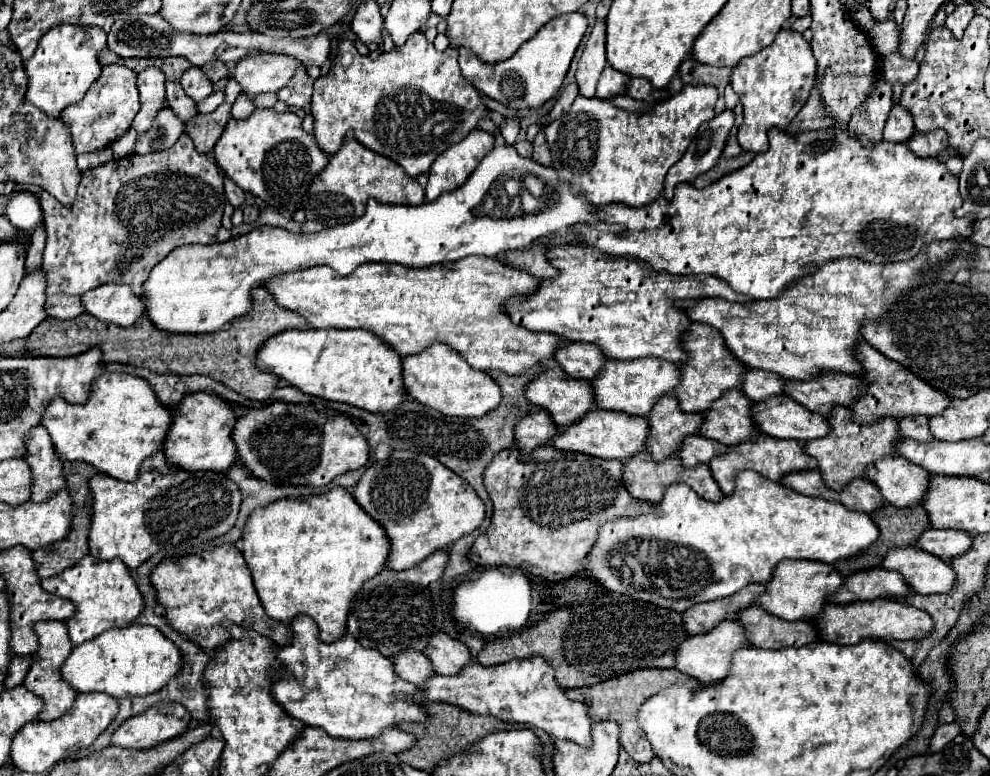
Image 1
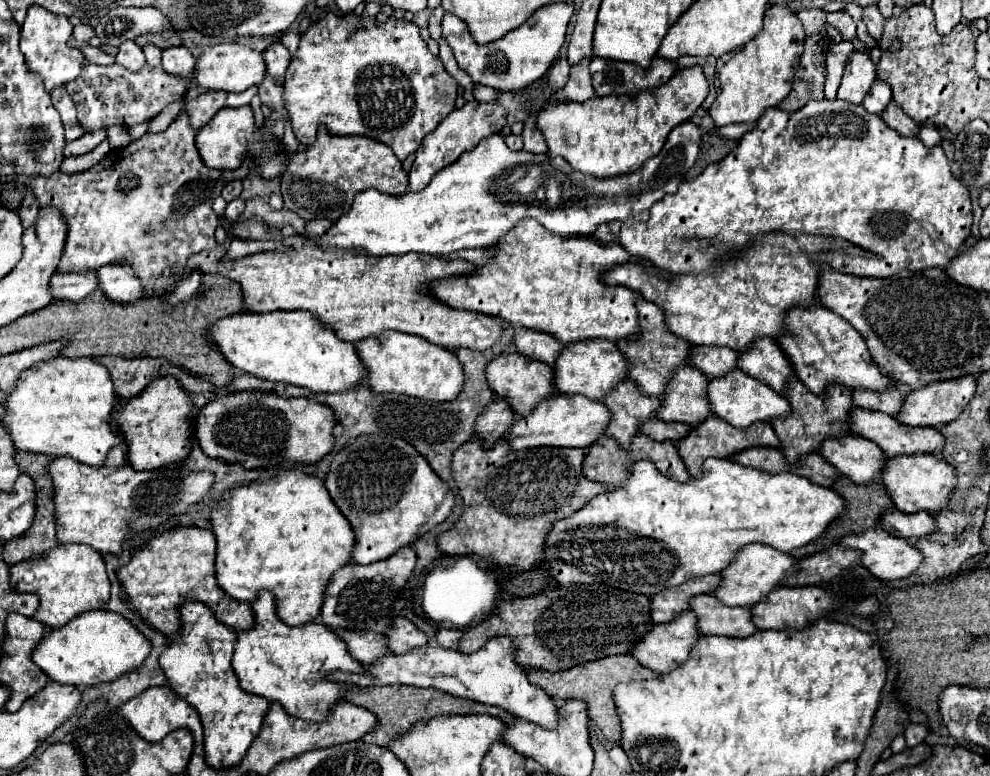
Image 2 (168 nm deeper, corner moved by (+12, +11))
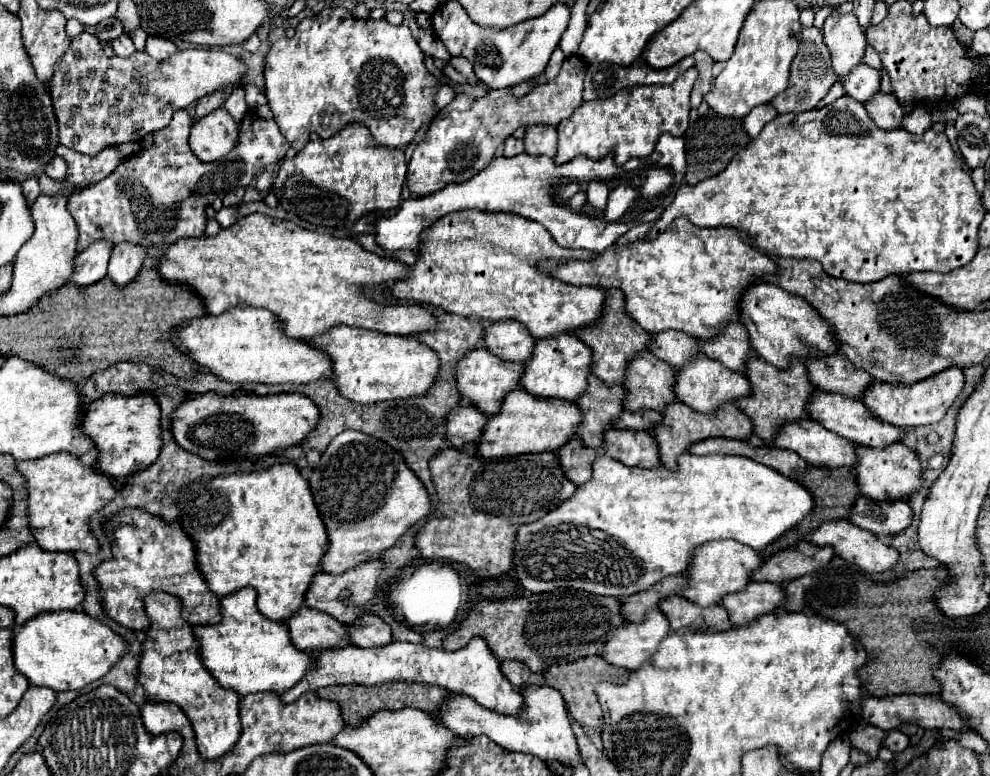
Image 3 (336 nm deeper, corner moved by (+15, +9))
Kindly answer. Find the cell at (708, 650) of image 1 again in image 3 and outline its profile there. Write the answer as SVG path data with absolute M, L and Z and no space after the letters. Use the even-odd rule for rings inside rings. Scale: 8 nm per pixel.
M652 608L640 624L624 624L610 632L602 648L602 658L614 666L634 670L652 658L668 632L670 626L664 614Z

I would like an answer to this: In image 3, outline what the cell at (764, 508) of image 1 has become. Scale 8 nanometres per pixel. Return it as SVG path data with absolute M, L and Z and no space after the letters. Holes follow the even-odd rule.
M680 454L678 458L678 468L676 470L668 470L664 466L660 468L628 468L622 462L610 458L610 456L598 456L592 464L592 478L578 486L574 496L570 496L566 502L562 502L558 508L550 510L544 518L532 522L532 524L522 524L518 528L516 534L516 542L514 542L514 576L520 582L522 588L526 588L528 592L540 594L540 592L550 592L558 586L566 588L576 588L576 590L586 590L592 594L602 594L602 596L614 596L614 598L626 598L628 594L636 594L640 590L646 590L648 586L654 586L656 582L660 582L666 576L676 576L676 574L684 574L688 568L688 558L690 552L710 540L724 540L724 538L732 538L738 540L754 550L762 550L766 544L774 542L778 536L782 536L784 532L788 532L790 528L794 528L800 520L804 520L804 516L808 516L812 510L812 496L808 494L808 490L804 490L804 486L800 486L796 480L786 478L784 474L776 474L776 470L768 468L768 466L760 466L758 462L750 462L744 456L728 456L728 454L708 454L708 456L694 456L694 454Z

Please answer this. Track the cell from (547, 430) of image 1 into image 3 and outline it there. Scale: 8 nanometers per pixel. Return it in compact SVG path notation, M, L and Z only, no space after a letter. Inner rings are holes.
M472 404L456 406L446 414L446 438L448 442L460 450L466 442L474 442L480 438L482 428L486 426L488 416L478 412Z

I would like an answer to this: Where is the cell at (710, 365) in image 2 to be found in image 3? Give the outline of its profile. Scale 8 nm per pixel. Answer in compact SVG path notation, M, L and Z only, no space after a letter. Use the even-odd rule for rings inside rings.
M664 330L660 334L652 334L652 340L648 342L648 350L656 354L656 358L668 362L674 368L684 366L688 358L700 354L700 348L696 346L696 338L688 334L680 334L678 330Z

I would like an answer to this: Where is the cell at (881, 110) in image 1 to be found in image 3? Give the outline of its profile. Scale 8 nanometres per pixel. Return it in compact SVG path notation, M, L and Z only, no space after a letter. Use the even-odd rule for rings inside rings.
M832 12L822 26L822 36L832 54L832 66L838 76L844 76L846 70L852 70L852 66L862 62L866 38L858 18L852 12Z

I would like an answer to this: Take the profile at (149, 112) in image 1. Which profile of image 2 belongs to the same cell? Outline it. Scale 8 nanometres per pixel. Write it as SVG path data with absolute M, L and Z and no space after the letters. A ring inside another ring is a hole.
M127 42L127 44L119 46L119 54L117 54L115 62L131 72L137 72L139 68L145 66L145 54L135 42Z

